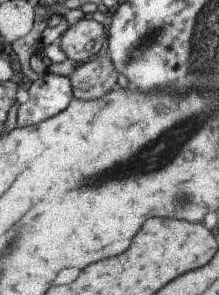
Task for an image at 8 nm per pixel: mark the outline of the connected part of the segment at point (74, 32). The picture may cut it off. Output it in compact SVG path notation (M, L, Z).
M81 19L70 25L57 40L59 49L65 53L67 59L81 64L97 55L105 41L105 31L101 24L93 19Z

